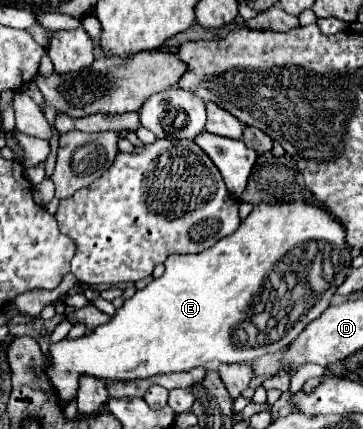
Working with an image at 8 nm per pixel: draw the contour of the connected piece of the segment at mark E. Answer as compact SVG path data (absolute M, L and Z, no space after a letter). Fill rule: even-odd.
M287 202L281 206L259 204L233 236L219 240L213 248L201 254L171 254L165 262L165 274L125 300L109 324L101 324L81 338L65 338L49 346L51 364L43 370L57 394L59 406L65 408L77 398L81 376L125 384L169 372L187 372L201 364L209 366L211 362L251 362L267 352L285 350L309 322L323 314L329 306L329 294L317 300L311 312L297 316L295 326L291 326L295 332L285 332L275 344L257 348L235 344L233 328L251 316L249 306L259 296L263 280L285 254L311 240L333 244L337 238L345 238L343 226L319 206L307 202Z

